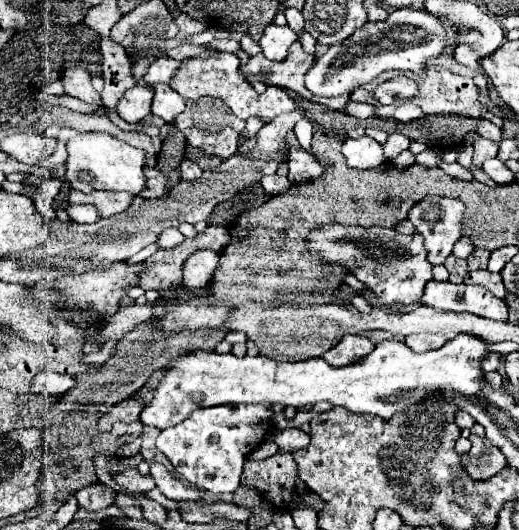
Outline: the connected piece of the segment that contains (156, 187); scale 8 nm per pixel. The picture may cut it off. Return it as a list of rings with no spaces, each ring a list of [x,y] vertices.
[[[146,166],[144,172],[148,176],[148,188],[140,196],[142,198],[160,198],[168,186],[168,172],[158,170],[156,166]]]

